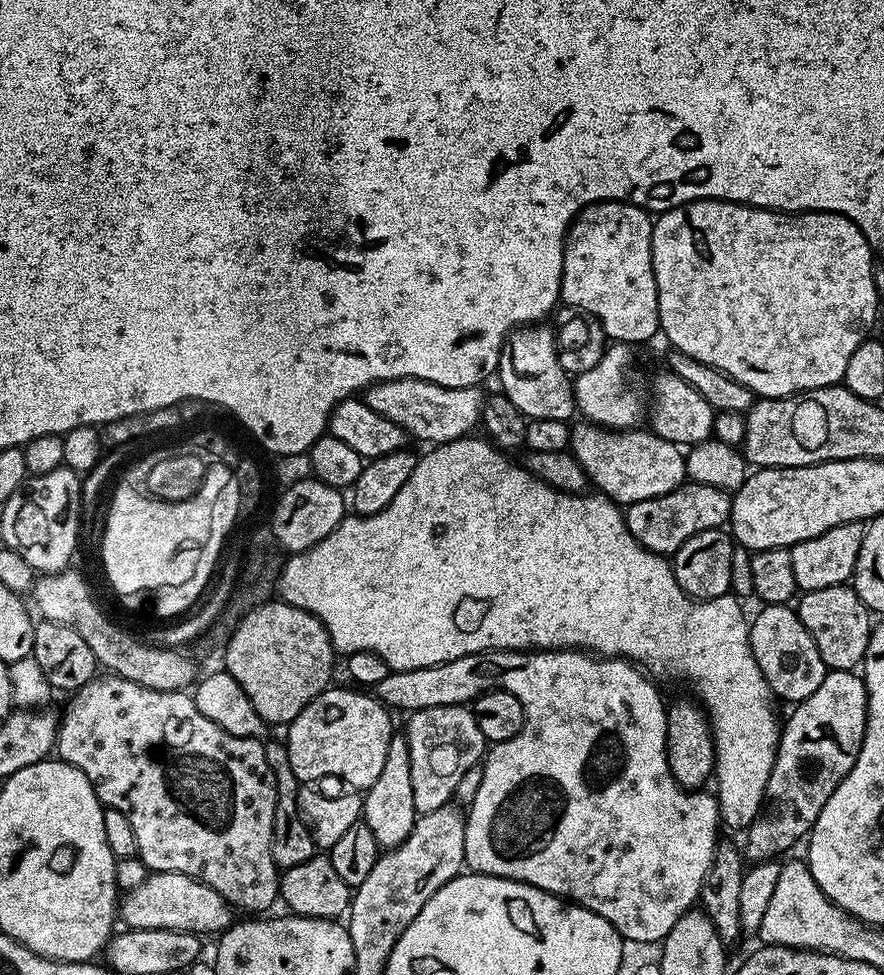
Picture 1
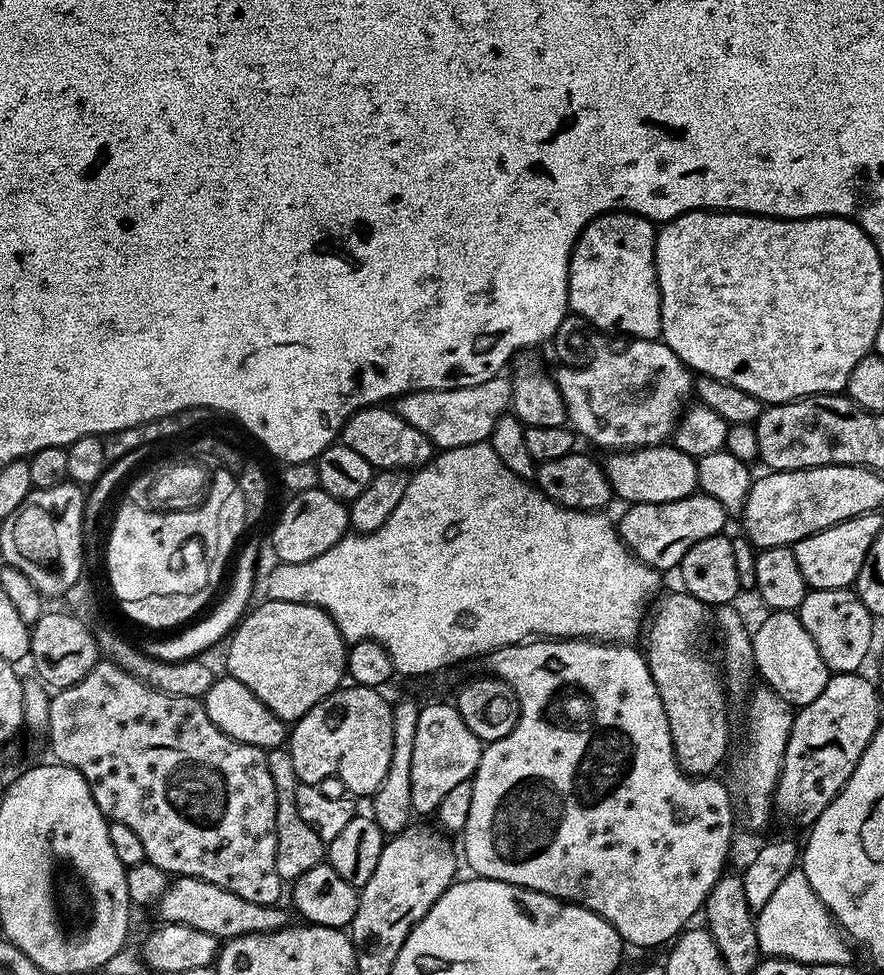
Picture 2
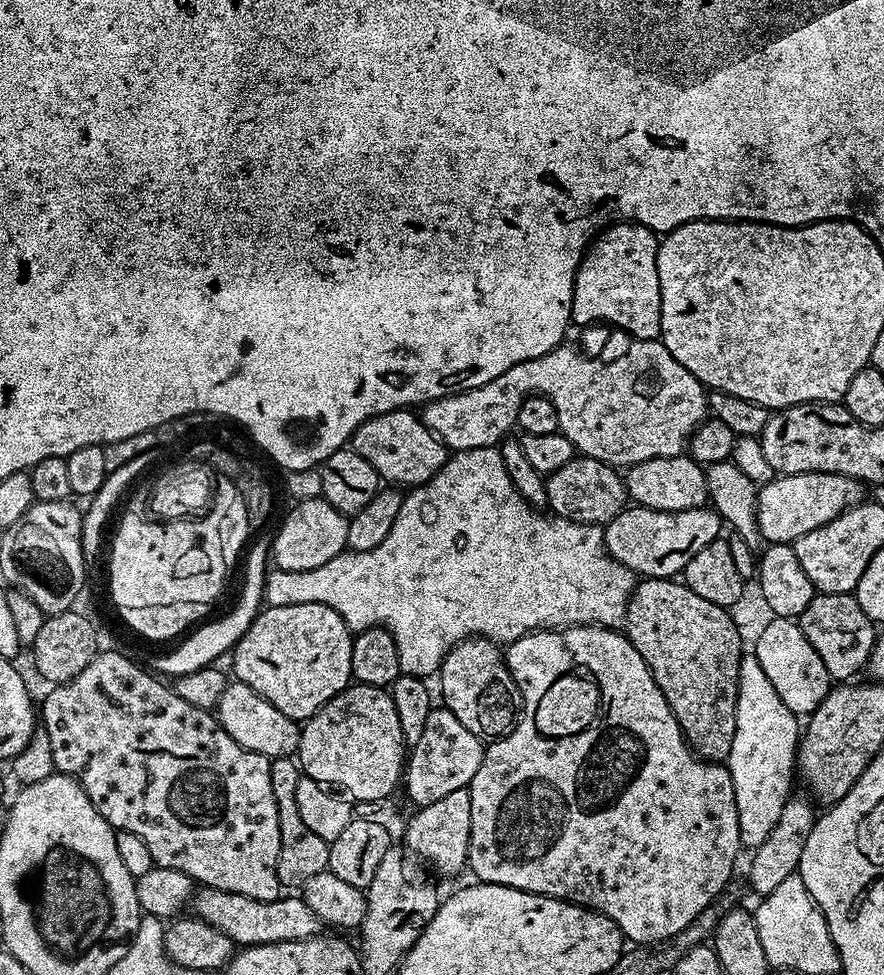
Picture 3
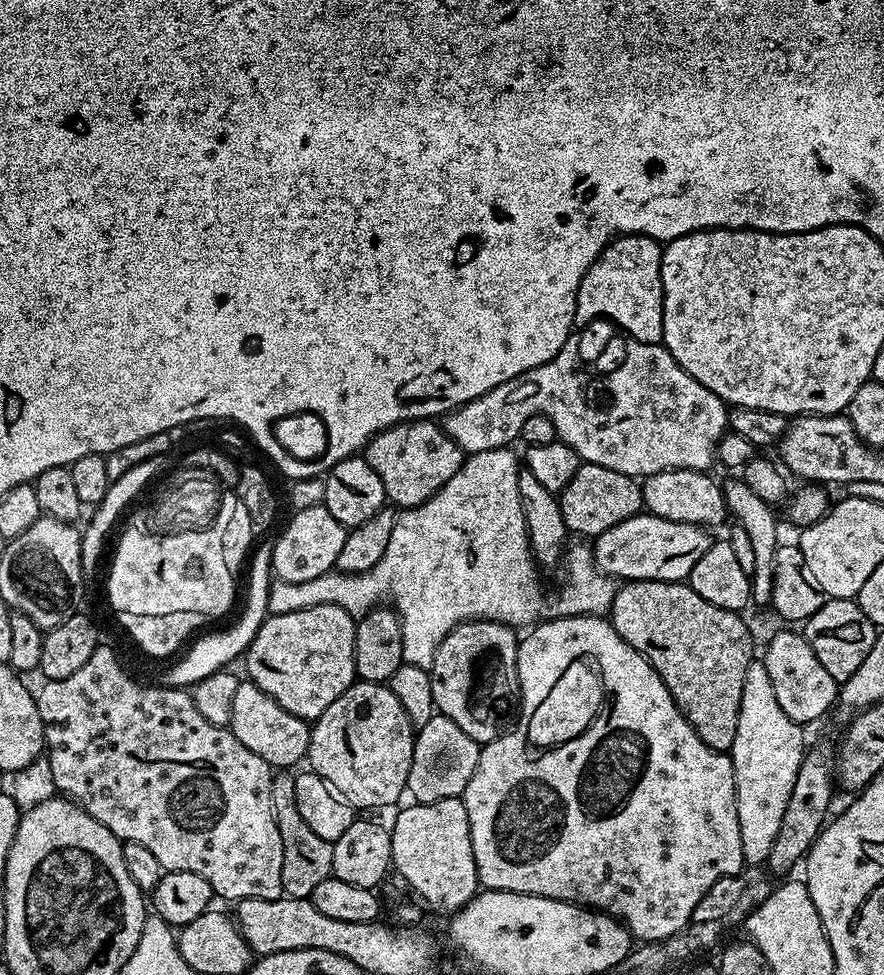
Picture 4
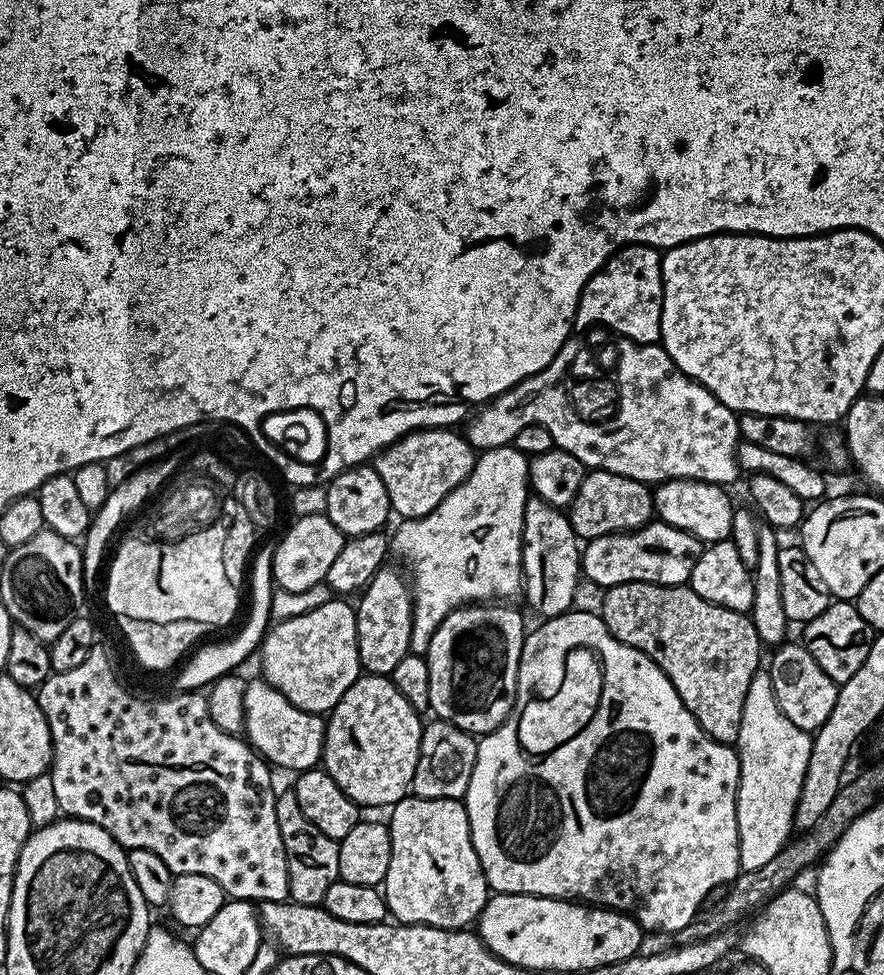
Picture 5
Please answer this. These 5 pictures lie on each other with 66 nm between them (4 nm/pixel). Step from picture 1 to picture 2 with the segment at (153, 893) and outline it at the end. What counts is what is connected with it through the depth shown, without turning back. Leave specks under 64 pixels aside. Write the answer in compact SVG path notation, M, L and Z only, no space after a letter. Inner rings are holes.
M176 876L158 902L159 919L163 923L194 926L194 930L206 930L206 934L215 936L220 942L233 940L236 936L277 932L279 928L289 927L289 909L280 907L276 904L246 902L246 898L238 898L238 894L222 890L222 886L214 886L214 882L206 882L193 876Z

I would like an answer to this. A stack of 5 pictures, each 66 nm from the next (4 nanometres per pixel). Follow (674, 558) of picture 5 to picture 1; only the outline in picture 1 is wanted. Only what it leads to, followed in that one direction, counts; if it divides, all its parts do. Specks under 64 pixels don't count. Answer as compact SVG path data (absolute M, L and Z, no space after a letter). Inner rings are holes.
M685 482L670 494L627 505L628 532L648 552L671 557L686 542L702 530L724 528L732 515L732 496L714 486Z

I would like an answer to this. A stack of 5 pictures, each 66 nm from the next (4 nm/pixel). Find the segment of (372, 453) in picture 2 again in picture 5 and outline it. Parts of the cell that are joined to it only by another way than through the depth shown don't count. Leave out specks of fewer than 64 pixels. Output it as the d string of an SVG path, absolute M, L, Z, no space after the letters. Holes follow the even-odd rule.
M422 428L419 432L407 432L401 440L395 440L389 448L383 448L374 458L374 467L378 478L382 478L382 486L386 486L386 494L390 498L390 506L397 517L413 520L422 518L457 488L471 474L476 465L477 449L472 447L467 435L456 433L452 428Z

